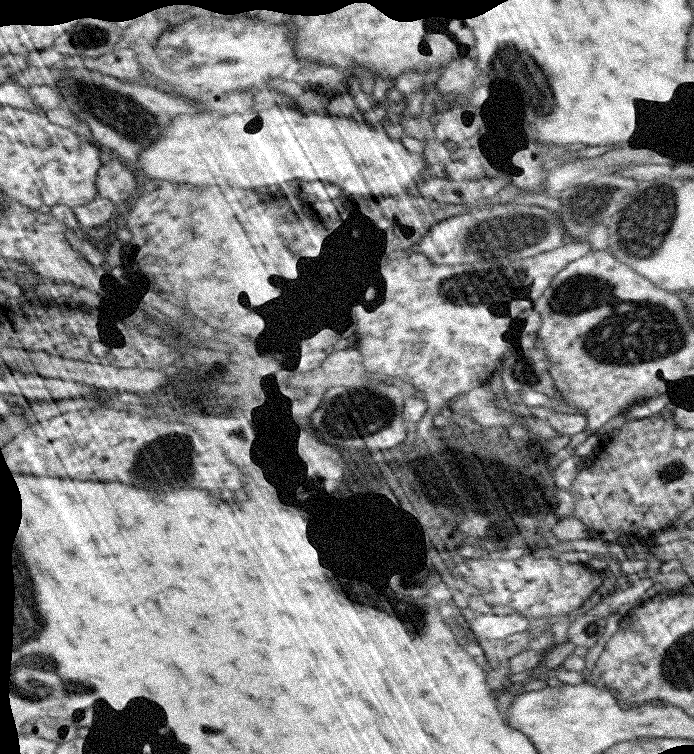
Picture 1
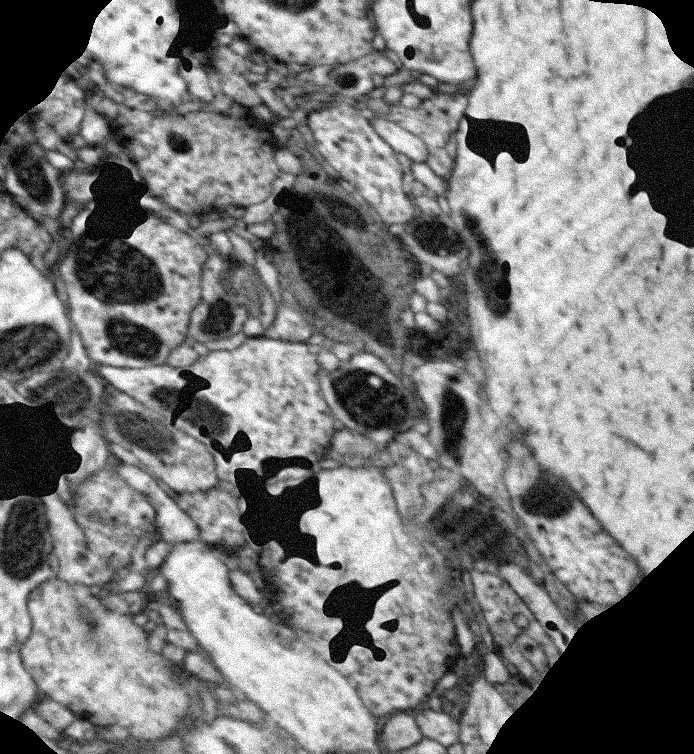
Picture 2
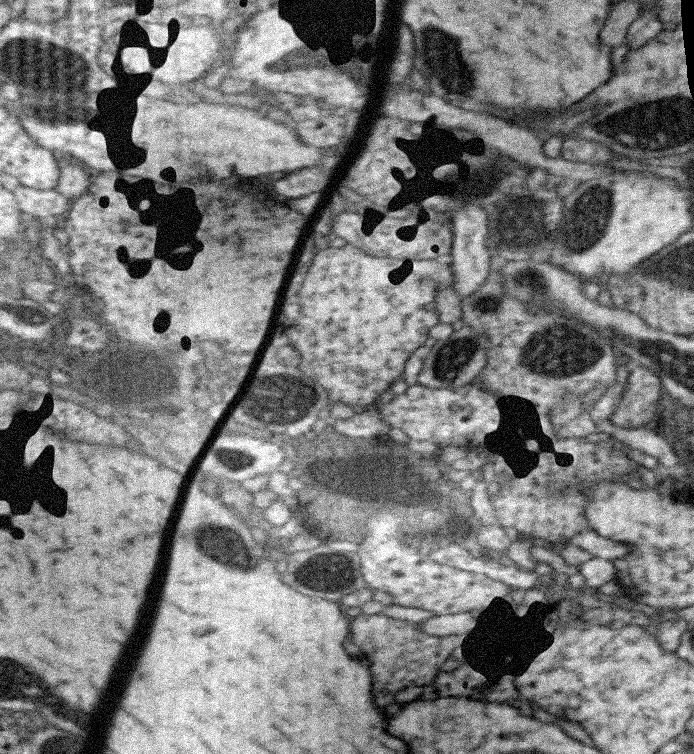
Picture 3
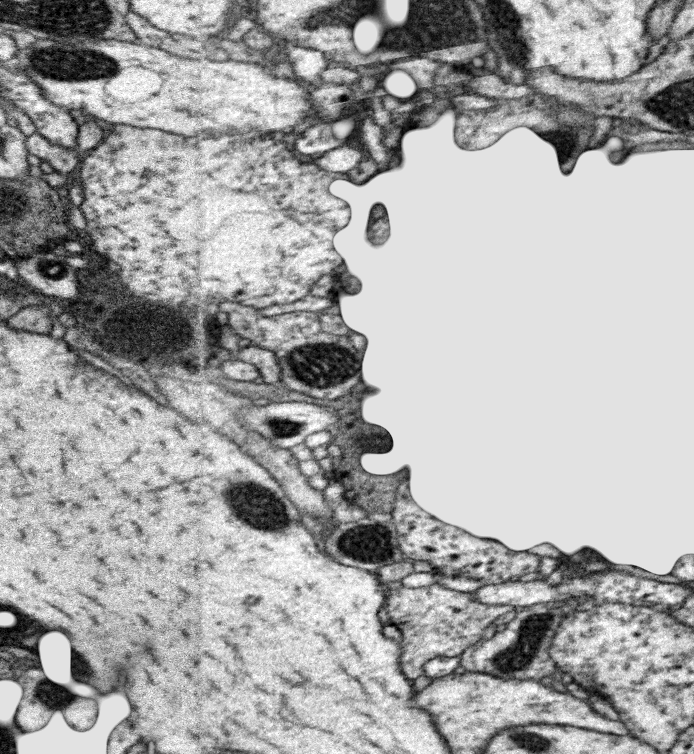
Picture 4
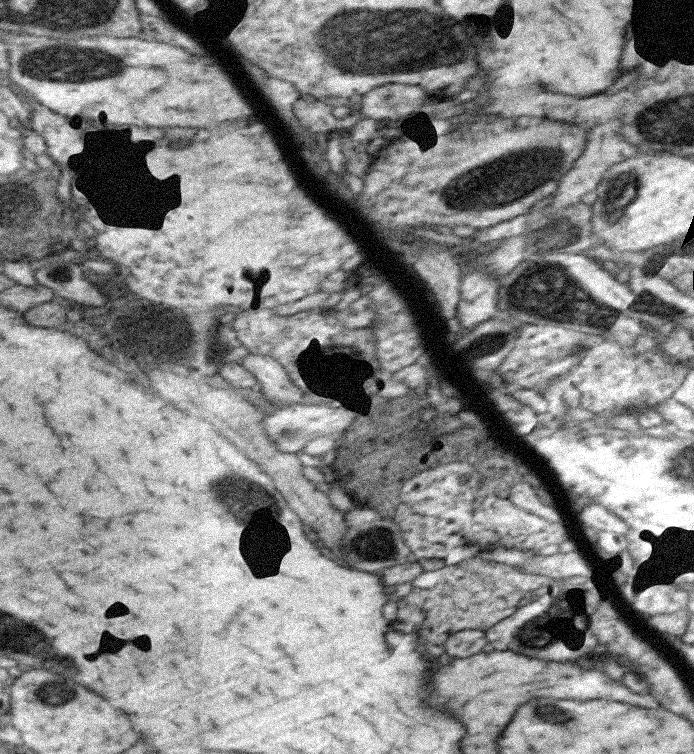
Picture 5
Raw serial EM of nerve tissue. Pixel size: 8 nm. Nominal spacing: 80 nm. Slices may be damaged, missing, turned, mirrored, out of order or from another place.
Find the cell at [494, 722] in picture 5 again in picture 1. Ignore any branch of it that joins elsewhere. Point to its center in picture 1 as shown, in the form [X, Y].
[573, 725]

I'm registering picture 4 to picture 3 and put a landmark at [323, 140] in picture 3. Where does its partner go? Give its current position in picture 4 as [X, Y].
[338, 97]

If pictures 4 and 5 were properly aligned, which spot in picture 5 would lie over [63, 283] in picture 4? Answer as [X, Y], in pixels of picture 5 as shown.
[69, 283]

